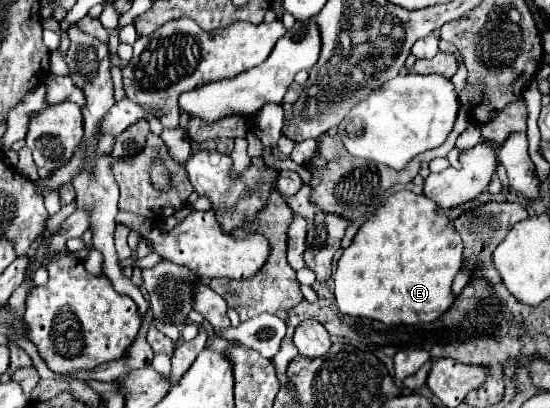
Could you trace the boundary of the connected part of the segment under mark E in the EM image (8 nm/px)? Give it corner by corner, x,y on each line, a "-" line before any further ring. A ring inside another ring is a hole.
397,192
393,196
387,198
387,202
359,228
353,244
349,248
343,250
343,256
339,258
337,262
337,272
333,274
333,282
335,282
335,298
337,298
337,308
341,314
347,314
347,316
357,316
357,318
369,318
369,320
377,320
377,322
383,322
383,324
389,324
389,326
397,326
397,324
431,324
435,322
437,318
441,318
455,302
455,294
451,290
451,284
453,284
453,278
455,274
459,272
461,268
461,262
463,262
463,240
461,236
457,234
455,226
449,222
449,218
445,218
441,214
441,210
437,208
437,204
433,200
429,200
427,196
421,196
421,194
413,194
413,192

